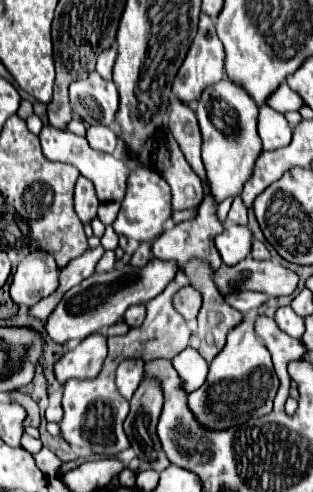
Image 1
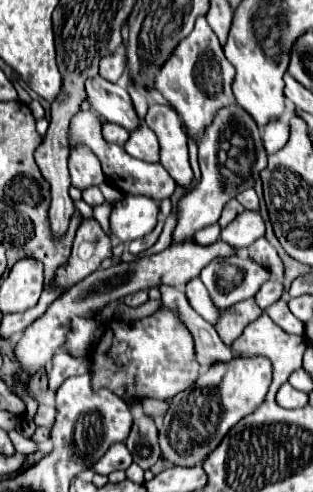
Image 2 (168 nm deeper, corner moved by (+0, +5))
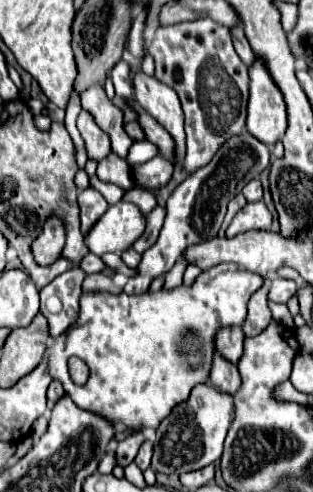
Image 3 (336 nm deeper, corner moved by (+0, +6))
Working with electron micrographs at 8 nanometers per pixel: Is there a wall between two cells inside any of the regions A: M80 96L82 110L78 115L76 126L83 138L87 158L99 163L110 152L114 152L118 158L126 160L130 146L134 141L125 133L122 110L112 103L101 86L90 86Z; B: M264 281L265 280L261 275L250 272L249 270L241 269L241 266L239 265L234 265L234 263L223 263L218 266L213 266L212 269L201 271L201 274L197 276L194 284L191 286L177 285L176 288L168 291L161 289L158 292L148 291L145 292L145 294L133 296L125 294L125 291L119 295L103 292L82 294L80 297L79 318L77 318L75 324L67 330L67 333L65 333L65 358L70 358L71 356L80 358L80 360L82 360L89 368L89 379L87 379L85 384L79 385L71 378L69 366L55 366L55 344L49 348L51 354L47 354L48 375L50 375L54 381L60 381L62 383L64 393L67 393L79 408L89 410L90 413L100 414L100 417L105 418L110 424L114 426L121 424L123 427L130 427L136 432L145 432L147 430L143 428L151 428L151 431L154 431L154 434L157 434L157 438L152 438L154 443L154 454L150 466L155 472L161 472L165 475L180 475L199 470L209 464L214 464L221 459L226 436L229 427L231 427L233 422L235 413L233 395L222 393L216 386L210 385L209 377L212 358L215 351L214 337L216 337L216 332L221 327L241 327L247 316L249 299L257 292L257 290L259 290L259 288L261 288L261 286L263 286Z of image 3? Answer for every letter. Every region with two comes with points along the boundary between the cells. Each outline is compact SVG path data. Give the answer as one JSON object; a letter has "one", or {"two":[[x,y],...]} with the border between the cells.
{"A":{"two":[[82,110],[84,109],[96,125],[107,135],[111,151]]},"B":{"two":[[208,379],[198,382],[190,390],[187,397],[165,416],[154,431]]}}

